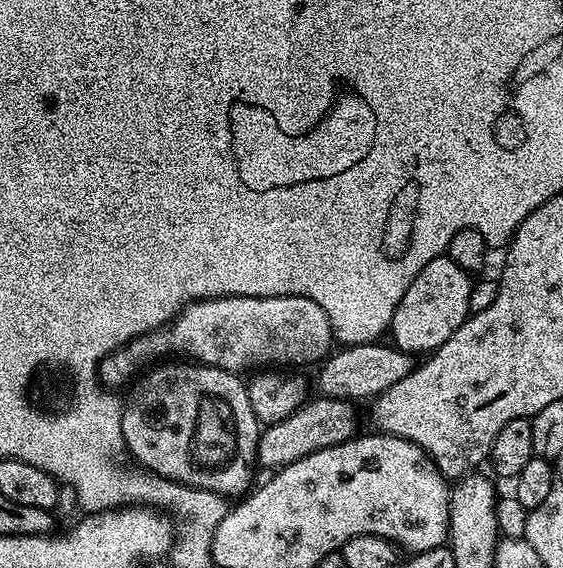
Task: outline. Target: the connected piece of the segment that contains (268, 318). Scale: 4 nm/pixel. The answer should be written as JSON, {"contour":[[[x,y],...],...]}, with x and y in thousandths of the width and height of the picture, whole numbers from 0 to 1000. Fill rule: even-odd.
{"contour":[[[401,519],[391,526],[348,526],[323,540],[293,581],[247,590],[220,611],[195,618],[176,639],[172,665],[181,680],[211,685],[226,665],[231,669],[245,662],[250,650],[274,641],[295,611],[313,618],[318,623],[313,627],[330,629],[350,641],[419,657],[446,657],[455,650],[488,650],[503,643],[496,639],[565,641],[590,623],[588,604],[591,592],[584,558],[577,558],[577,544],[570,544],[570,537],[549,523]]]}

